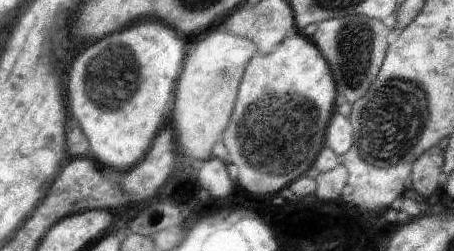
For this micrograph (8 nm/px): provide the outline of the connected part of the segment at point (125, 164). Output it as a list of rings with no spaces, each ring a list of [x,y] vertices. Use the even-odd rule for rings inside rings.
[[[153,20],[133,23],[133,26],[105,36],[75,56],[69,74],[69,110],[81,122],[79,126],[89,140],[94,159],[125,172],[146,158],[159,130],[163,130],[171,118],[175,100],[173,88],[181,74],[183,56],[183,40],[179,40],[169,24],[165,26]]]

